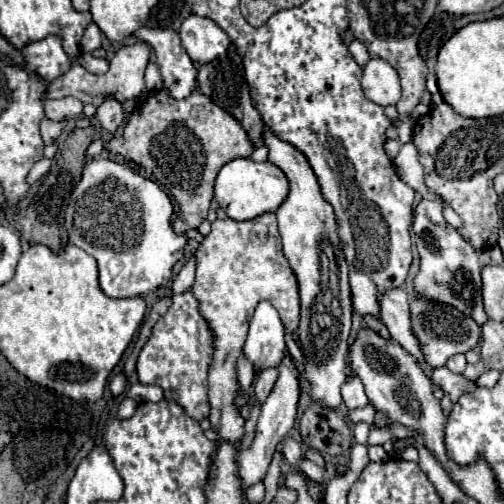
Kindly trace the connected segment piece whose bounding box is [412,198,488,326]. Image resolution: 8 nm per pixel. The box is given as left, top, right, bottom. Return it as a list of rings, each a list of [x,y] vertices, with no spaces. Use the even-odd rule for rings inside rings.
[[[422,198],[414,208],[412,230],[416,234],[416,246],[420,254],[420,270],[414,278],[416,294],[436,302],[450,304],[460,312],[464,312],[466,316],[472,316],[480,326],[484,326],[484,322],[488,322],[488,316],[482,308],[482,294],[480,294],[482,280],[480,280],[480,264],[476,250],[444,220],[442,204],[436,200]]]

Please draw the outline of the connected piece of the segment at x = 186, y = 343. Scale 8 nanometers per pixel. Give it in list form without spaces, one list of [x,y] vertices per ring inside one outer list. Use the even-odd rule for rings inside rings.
[[[192,292],[174,294],[170,310],[154,324],[152,336],[142,348],[136,364],[138,380],[164,390],[164,400],[176,402],[194,420],[208,418],[208,366],[212,362],[212,338],[206,320],[198,312],[198,300]]]

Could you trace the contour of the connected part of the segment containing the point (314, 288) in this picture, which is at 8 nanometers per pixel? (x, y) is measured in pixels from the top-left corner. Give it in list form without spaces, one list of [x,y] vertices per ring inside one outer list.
[[[264,124],[264,142],[268,148],[268,162],[278,166],[288,182],[290,192],[286,200],[276,210],[278,230],[284,244],[284,256],[288,258],[298,284],[302,318],[298,326],[298,336],[302,352],[306,356],[304,376],[312,384],[312,396],[316,402],[336,408],[342,404],[340,386],[346,380],[346,350],[350,340],[350,284],[348,284],[348,264],[342,252],[342,242],[338,238],[338,224],[332,206],[324,200],[318,178],[310,168],[306,156],[294,148],[290,142],[280,140],[270,126]]]

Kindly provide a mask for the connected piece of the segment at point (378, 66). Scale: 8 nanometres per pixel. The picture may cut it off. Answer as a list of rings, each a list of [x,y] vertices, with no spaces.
[[[370,58],[362,70],[362,90],[366,98],[380,106],[390,106],[400,100],[400,78],[384,58]]]

